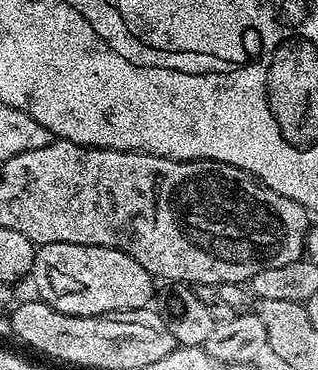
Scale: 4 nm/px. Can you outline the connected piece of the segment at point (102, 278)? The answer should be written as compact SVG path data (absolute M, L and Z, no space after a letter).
M49 243L35 250L35 289L38 300L65 315L96 317L122 309L146 309L157 292L149 271L125 251L100 245Z

